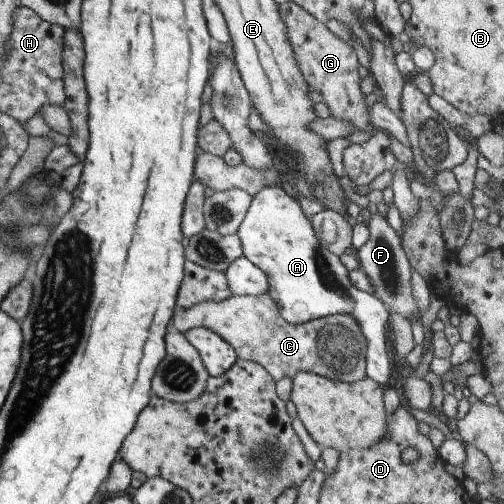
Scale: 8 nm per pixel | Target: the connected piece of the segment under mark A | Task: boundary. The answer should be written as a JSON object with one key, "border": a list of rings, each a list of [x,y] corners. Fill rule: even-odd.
{"border":[[[265,185],[252,196],[249,208],[236,233],[242,248],[242,256],[266,274],[267,294],[275,301],[280,315],[287,322],[298,325],[335,313],[353,315],[366,340],[364,352],[366,376],[378,385],[387,384],[391,374],[391,362],[385,346],[385,322],[388,320],[388,310],[374,294],[360,291],[349,282],[348,272],[339,262],[339,257],[319,245],[319,241],[315,239],[311,223],[303,215],[299,203],[287,195],[280,185]]]}

